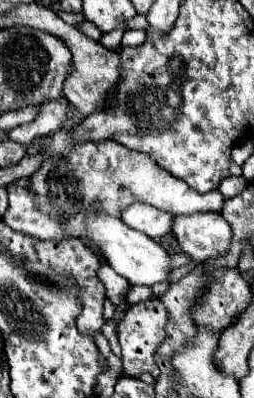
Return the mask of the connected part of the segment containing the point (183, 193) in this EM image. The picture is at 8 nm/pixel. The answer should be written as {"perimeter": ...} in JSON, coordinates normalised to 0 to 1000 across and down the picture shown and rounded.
{"perimeter":[[[248,324],[248,329],[169,344],[161,374],[185,374],[185,384],[201,384],[201,394],[185,394],[185,405],[169,405],[169,415],[138,430],[138,440],[122,440],[114,475],[138,485],[138,495],[154,495],[154,525],[169,525],[169,535],[217,535],[232,545],[232,555],[248,555],[248,570],[264,575],[272,590],[311,595],[343,621],[366,626],[374,641],[390,641],[398,671],[390,671],[382,696],[398,701],[398,711],[413,721],[421,751],[437,751],[453,766],[445,796],[461,802],[461,812],[484,802],[484,791],[500,781],[492,736],[508,726],[508,711],[492,696],[461,691],[437,676],[437,666],[421,666],[421,651],[398,641],[374,606],[358,606],[350,595],[319,595],[319,570],[335,570],[335,540],[350,530],[390,525],[406,535],[413,530],[445,535],[445,545],[476,545],[476,530],[531,505],[610,515],[626,525],[673,530],[681,540],[744,540],[744,535],[776,535],[776,530],[783,535],[807,535],[807,530],[854,535],[854,530],[870,530],[878,505],[886,505],[886,495],[862,480],[768,485],[736,460],[720,460],[720,455],[689,450],[681,440],[665,440],[657,430],[626,425],[610,415],[610,405],[594,405],[594,394],[579,394],[571,384],[508,379],[500,369],[484,369],[476,359],[453,359],[453,354],[311,359],[311,354],[280,354],[280,324]]]}

